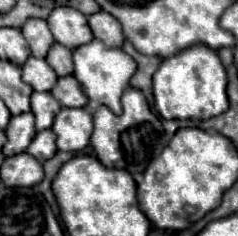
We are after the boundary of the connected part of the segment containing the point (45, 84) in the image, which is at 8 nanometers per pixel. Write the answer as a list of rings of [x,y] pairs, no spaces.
[[[28,57],[28,61],[22,65],[22,79],[34,89],[34,91],[50,91],[58,79],[54,69],[38,57]]]

